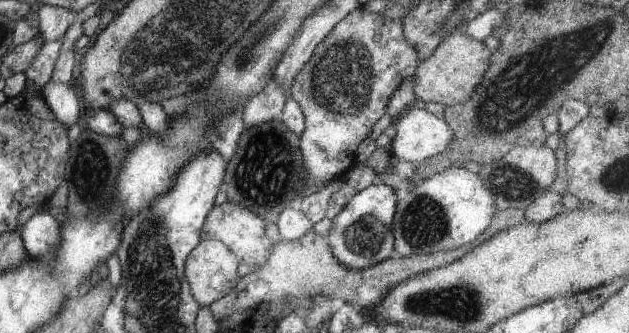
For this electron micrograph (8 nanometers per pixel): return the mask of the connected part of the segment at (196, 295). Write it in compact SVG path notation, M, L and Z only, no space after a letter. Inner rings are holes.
M213 239L200 240L184 262L184 275L195 302L200 306L208 306L225 294L229 294L238 281L236 268L236 256L225 244Z

